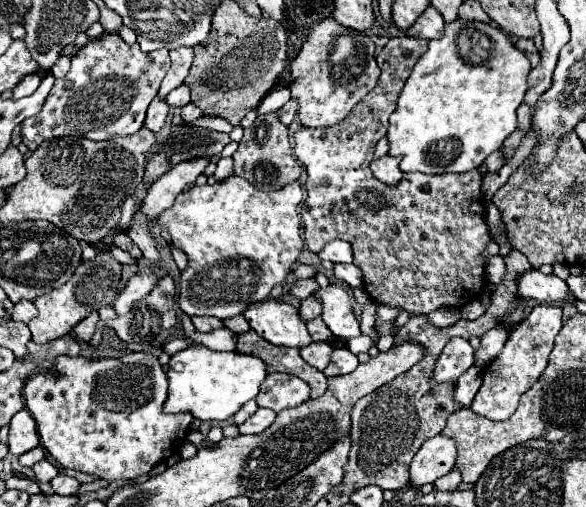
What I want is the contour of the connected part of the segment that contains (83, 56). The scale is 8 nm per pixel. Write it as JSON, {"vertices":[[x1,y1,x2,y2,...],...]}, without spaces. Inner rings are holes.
{"vertices":[[105,33,103,37,89,41,71,59,71,71,67,77,55,79,43,109,21,123,23,143,35,151,43,141,65,135,103,141,137,133,169,65,167,49,145,55,137,43,127,45,117,33]]}

